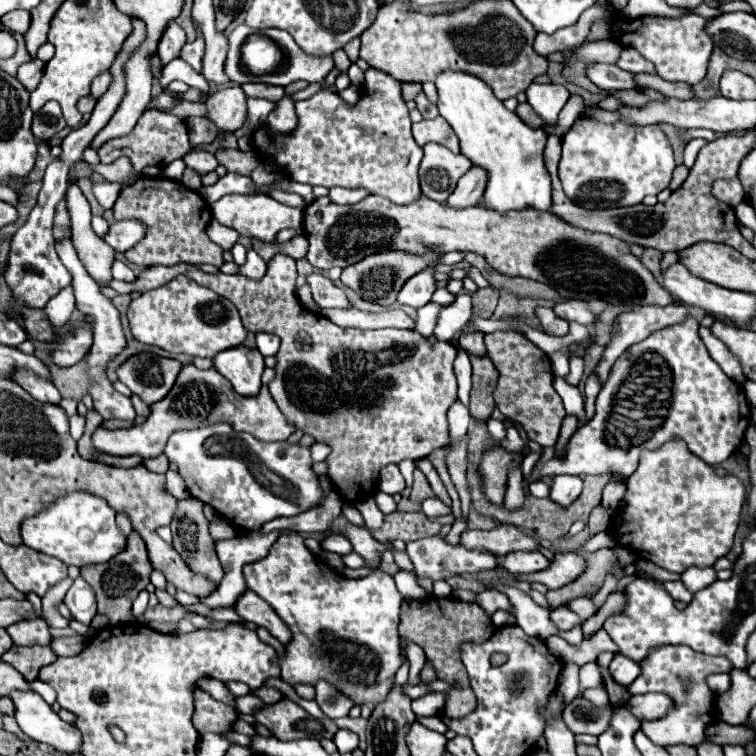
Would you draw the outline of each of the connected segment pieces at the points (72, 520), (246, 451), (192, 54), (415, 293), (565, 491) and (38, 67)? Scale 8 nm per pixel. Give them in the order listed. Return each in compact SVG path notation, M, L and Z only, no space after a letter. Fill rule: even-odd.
M72 492L70 496L60 498L46 512L40 512L38 516L24 520L22 540L26 546L48 556L56 556L68 566L100 564L122 552L122 548L126 548L126 538L116 528L114 518L116 512L108 506L106 500L90 496L88 492Z
M214 424L198 430L178 430L170 436L166 448L166 458L176 464L178 474L184 478L188 492L204 504L216 508L220 516L224 516L232 526L240 526L240 530L260 530L260 526L278 516L296 516L306 512L310 506L320 504L322 490L316 474L312 472L312 458L308 448L300 448L286 442L264 444L250 434L234 432L228 424ZM262 466L260 474L254 474L254 468Z
M195 23L194 25L197 31L197 38L192 44L186 44L186 46L182 48L180 58L184 58L196 72L200 72L200 68L202 68L202 52L204 52L205 49L205 42L200 29Z
M426 268L422 272L418 272L416 276L412 276L400 290L398 294L398 302L406 304L406 306L414 306L420 308L424 304L430 302L432 292L436 290L436 280L432 278L434 270Z
M562 474L562 476L554 476L552 488L550 488L550 498L562 506L568 506L572 500L578 498L580 492L582 492L582 478Z
M32 60L32 62L26 62L18 68L18 80L22 82L22 86L32 92L36 86L38 86L38 80L44 72L44 62L42 60Z

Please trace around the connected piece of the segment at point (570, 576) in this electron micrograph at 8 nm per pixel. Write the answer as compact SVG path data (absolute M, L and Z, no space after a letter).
M568 552L568 554L554 554L554 560L550 562L550 568L540 570L540 572L532 572L532 574L516 574L518 580L524 582L542 582L548 588L562 588L564 584L568 584L570 580L574 580L580 572L584 570L584 558Z

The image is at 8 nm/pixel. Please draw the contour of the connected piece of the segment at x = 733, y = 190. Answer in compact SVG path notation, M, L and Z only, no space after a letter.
M734 178L734 180L730 180L730 182L726 182L726 180L714 182L712 194L714 194L718 200L722 200L722 202L726 202L726 204L730 204L730 206L736 206L736 204L740 204L740 202L744 200L742 184L740 184L738 178Z

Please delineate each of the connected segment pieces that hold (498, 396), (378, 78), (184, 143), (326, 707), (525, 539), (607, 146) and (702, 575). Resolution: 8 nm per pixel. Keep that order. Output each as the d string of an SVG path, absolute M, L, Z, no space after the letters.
M518 332L486 334L486 348L496 368L504 370L504 374L500 374L498 378L498 388L494 392L496 406L508 420L520 422L530 440L538 442L544 448L554 446L566 412L562 408L562 400L558 400L558 394L552 386L554 372L550 358Z
M368 68L360 100L354 106L346 104L338 92L320 90L308 100L296 102L296 116L298 116L298 126L286 136L272 134L266 124L260 126L252 136L254 148L262 152L262 158L282 168L292 180L304 182L310 186L318 184L326 188L332 188L332 186L366 188L370 194L388 198L400 206L412 204L422 198L420 180L418 180L422 148L412 138L412 132L410 132L412 122L408 116L408 108L400 96L400 82L394 80L390 74L378 68Z
M146 110L136 128L128 134L128 136L122 136L122 138L114 138L110 142L106 142L100 150L98 150L98 156L102 160L102 164L110 164L114 162L118 156L128 156L134 164L134 178L126 184L132 184L146 166L160 166L166 168L170 162L174 162L176 158L182 158L184 152L188 152L192 146L188 142L188 128L184 124L182 118L170 114L170 112L160 112L160 110Z
M318 682L316 684L316 702L322 708L322 712L330 718L340 718L344 714L348 714L348 710L352 708L350 700L346 700L346 696L334 692L334 688L330 688L330 684L326 682Z
M510 524L496 526L494 530L464 530L460 534L460 544L470 550L484 550L492 552L498 558L504 558L506 554L514 550L538 550L538 542L520 530L516 530Z
M580 116L572 124L572 128L562 136L562 158L558 162L558 176L562 180L562 188L566 196L588 210L606 210L606 208L620 208L620 206L634 206L642 202L648 194L658 194L668 188L672 170L676 168L672 146L668 136L662 132L658 124L638 126L628 124L624 118L618 118L614 124L604 124L590 116Z
M688 568L680 574L680 580L682 584L688 588L688 592L696 594L698 590L710 586L714 580L717 580L717 572L714 572L714 568Z

